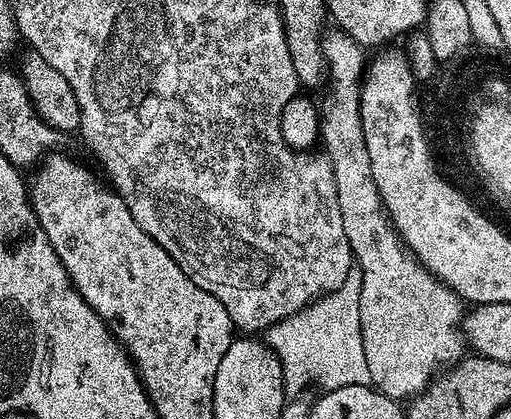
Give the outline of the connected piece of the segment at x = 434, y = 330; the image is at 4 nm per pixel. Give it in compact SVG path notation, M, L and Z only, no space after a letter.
M336 28L330 29L328 33L324 35L324 37L321 40L321 46L322 46L322 54L325 57L325 68L327 71L327 85L329 84L329 95L325 98L325 110L323 106L323 113L320 115L319 118L319 138L320 141L323 143L325 141L325 146L323 146L323 152L328 155L329 157L329 163L331 164L331 168L335 172L335 188L337 189L337 195L339 196L339 213L343 216L343 232L347 236L347 244L351 244L351 252L353 253L354 259L355 259L355 266L356 269L359 271L361 275L361 291L359 292L359 328L363 332L363 353L367 355L367 368L371 371L371 385L374 390L379 390L381 393L388 396L388 398L392 398L394 400L412 400L413 397L415 397L416 394L420 394L422 390L425 389L426 386L429 385L430 382L433 381L434 378L437 377L438 373L441 371L444 371L446 368L458 363L461 361L463 355L466 353L467 350L467 343L465 341L465 336L463 333L463 319L467 313L467 306L466 303L459 297L455 291L453 291L451 288L447 288L443 285L443 283L432 274L427 267L421 265L420 262L417 261L416 258L413 257L412 254L410 254L407 247L405 247L405 243L401 241L401 238L397 234L396 228L393 226L393 221L389 219L389 213L385 211L385 205L383 204L383 200L379 196L379 188L375 184L375 176L371 176L371 156L367 156L367 140L363 140L363 120L361 119L361 84L362 81L367 73L367 54L366 51L363 49L362 46L355 40L351 40L351 36L347 36L345 33L343 33L341 30L338 30Z

